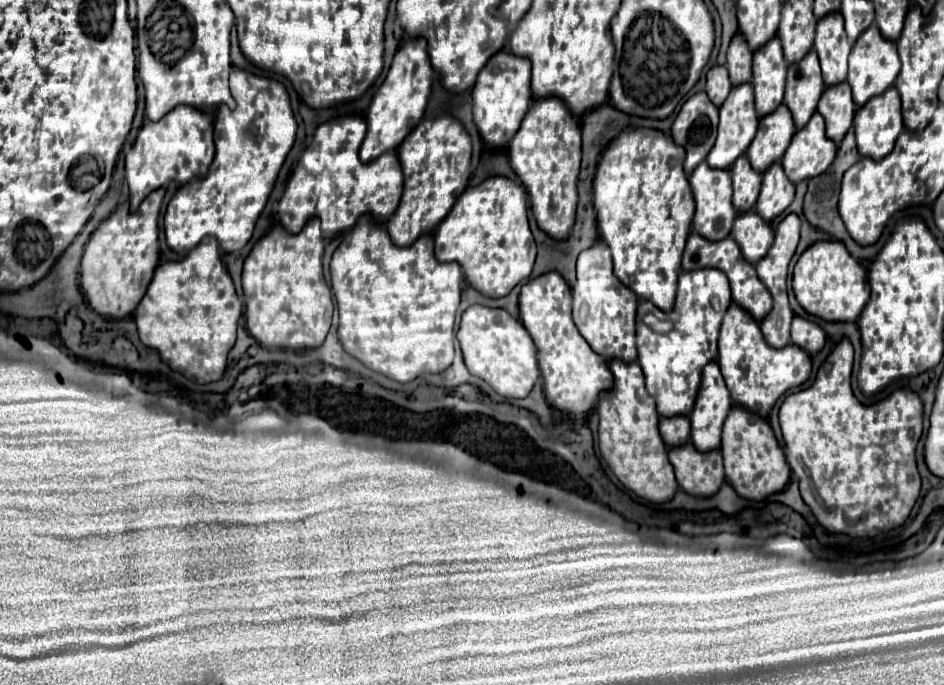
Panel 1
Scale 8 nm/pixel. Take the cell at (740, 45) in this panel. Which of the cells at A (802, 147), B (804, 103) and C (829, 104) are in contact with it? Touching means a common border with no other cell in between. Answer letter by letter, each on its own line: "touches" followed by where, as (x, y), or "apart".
A: apart
B: apart
C: apart

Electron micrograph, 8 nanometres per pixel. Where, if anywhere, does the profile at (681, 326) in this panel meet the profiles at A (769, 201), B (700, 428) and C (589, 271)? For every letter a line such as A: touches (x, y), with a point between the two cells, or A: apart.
A: apart
B: touches (699, 382)
C: touches (635, 331)

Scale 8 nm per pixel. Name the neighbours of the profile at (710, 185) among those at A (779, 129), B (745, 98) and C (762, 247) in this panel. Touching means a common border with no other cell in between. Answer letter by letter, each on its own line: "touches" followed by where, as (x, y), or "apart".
A: apart
B: touches (715, 167)
C: touches (732, 223)

